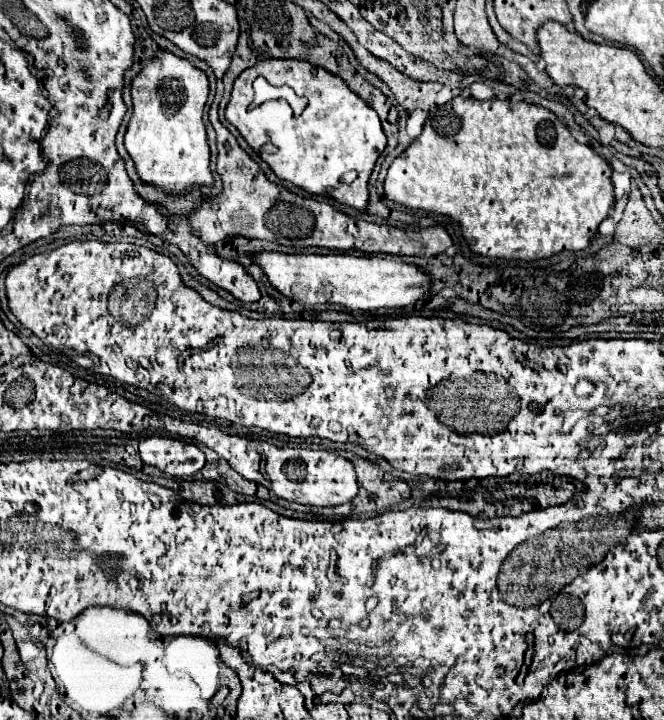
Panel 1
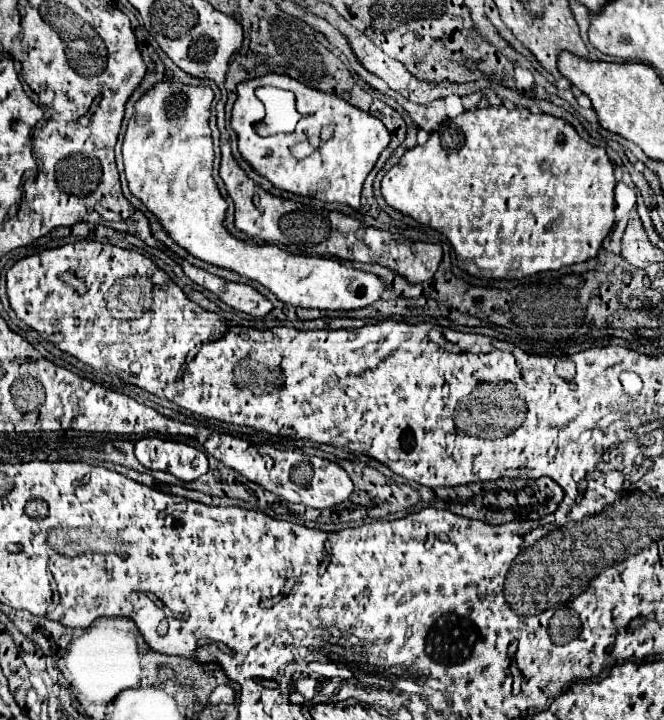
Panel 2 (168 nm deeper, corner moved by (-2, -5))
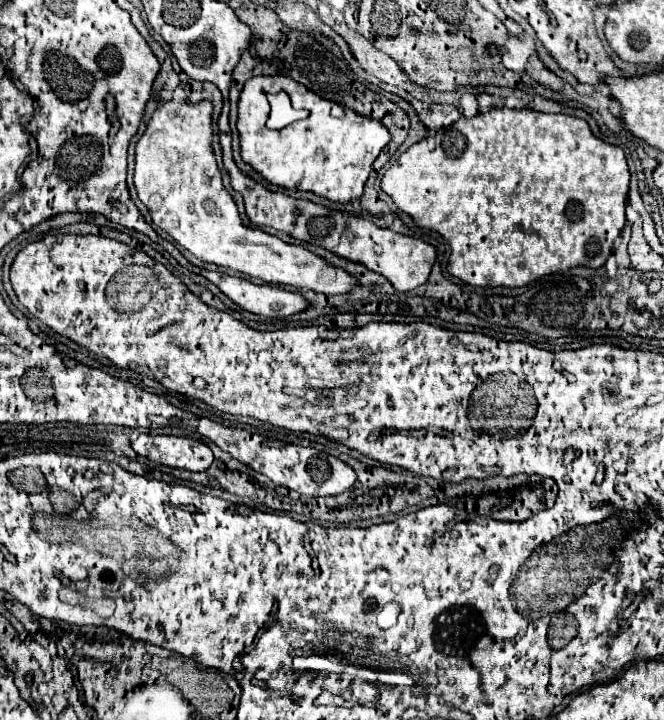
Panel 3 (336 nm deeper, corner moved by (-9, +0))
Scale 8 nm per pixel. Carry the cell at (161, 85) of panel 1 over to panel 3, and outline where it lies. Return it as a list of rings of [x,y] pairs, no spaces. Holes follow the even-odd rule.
[[[161,102],[153,112],[143,136],[135,146],[133,182],[139,200],[147,206],[153,224],[165,230],[199,260],[233,268],[241,274],[261,278],[267,284],[313,290],[317,294],[347,294],[359,282],[353,274],[325,262],[303,246],[287,244],[259,228],[243,226],[231,194],[223,188],[221,172],[211,148],[213,102]]]

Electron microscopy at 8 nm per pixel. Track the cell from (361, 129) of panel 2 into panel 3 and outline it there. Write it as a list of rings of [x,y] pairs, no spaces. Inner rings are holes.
[[[289,76],[249,78],[239,98],[237,130],[241,136],[241,158],[275,186],[309,190],[333,202],[349,202],[353,198],[361,198],[363,186],[371,172],[371,164],[375,162],[379,152],[391,142],[389,130],[379,120],[361,116],[355,110],[347,110],[345,118],[333,118],[329,114],[329,100],[309,100],[307,96],[315,96],[315,92],[307,90],[303,84],[295,82]],[[279,90],[285,90],[293,98],[295,109],[309,110],[311,116],[307,120],[293,122],[283,130],[267,130],[270,105],[265,94]],[[299,94],[303,94],[301,102]]]

